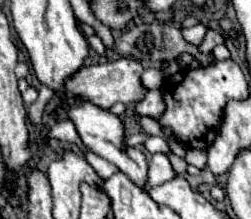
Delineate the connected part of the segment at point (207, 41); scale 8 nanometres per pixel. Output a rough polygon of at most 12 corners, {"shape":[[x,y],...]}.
{"shape":[[208,29],[198,45],[200,53],[210,53],[220,43],[226,43],[222,31]]}

